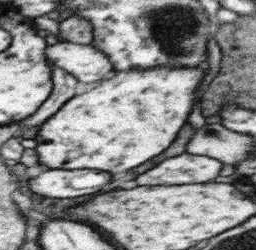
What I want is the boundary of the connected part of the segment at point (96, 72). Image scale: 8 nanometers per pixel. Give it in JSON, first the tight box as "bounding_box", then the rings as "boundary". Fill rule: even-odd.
{"bounding_box":[44,42,111,82],"boundary":[[[58,42],[49,45],[44,52],[51,66],[63,68],[73,74],[79,82],[95,82],[111,72],[111,64],[103,52],[93,48],[91,44],[75,44]]]}

